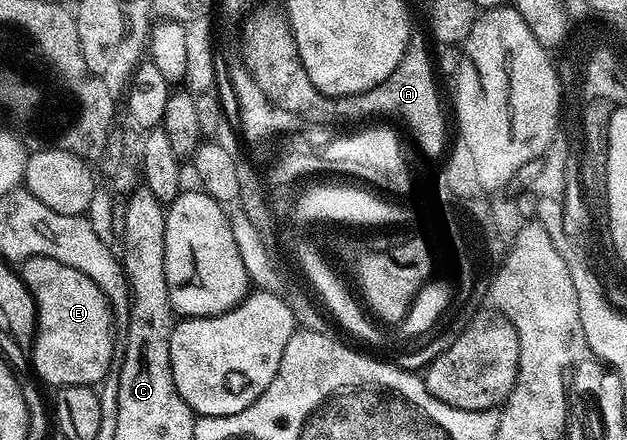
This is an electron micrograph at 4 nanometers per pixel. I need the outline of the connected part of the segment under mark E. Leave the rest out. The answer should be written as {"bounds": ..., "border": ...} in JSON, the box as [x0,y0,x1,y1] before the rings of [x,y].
{"bounds":[18,256,114,386],"border":[[[45,256],[28,257],[19,265],[18,273],[36,303],[36,337],[30,357],[37,374],[51,386],[99,385],[114,367],[112,305],[104,292],[82,270]]]}

